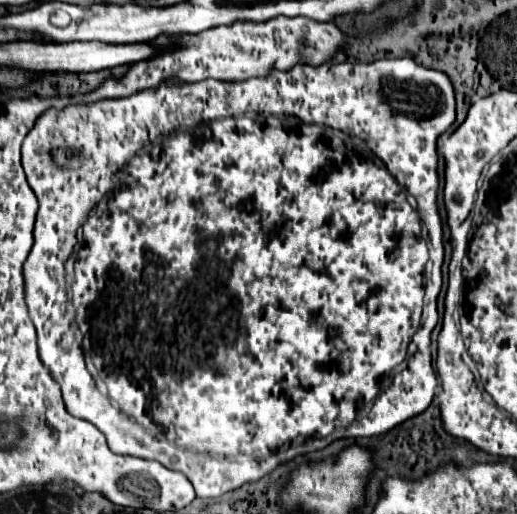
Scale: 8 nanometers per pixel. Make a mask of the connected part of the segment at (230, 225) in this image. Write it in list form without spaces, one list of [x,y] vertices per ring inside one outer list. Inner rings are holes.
[[[403,57],[403,59],[383,59],[383,61],[373,61],[373,63],[339,63],[339,65],[335,65],[335,63],[323,63],[323,65],[319,65],[319,67],[309,67],[309,65],[297,65],[297,67],[293,67],[293,69],[291,69],[291,71],[271,71],[271,75],[269,75],[269,77],[261,77],[261,79],[247,79],[247,81],[237,81],[237,83],[227,83],[227,81],[215,81],[215,79],[207,79],[207,81],[199,81],[199,83],[181,83],[181,85],[173,85],[173,83],[161,83],[161,87],[159,87],[159,89],[155,89],[155,91],[153,91],[153,89],[149,89],[149,91],[141,91],[141,93],[135,93],[135,95],[131,95],[131,97],[125,97],[125,99],[105,99],[105,101],[99,101],[99,103],[91,103],[91,105],[69,105],[69,107],[65,107],[65,109],[63,109],[63,111],[57,111],[57,109],[49,109],[49,111],[47,111],[47,113],[43,113],[43,115],[41,115],[41,117],[39,117],[39,119],[37,119],[37,123],[35,123],[35,127],[33,127],[33,129],[31,129],[31,131],[29,131],[29,135],[27,135],[27,137],[25,137],[25,141],[23,141],[23,149],[21,149],[21,155],[23,155],[23,169],[25,169],[25,175],[27,175],[27,183],[29,183],[29,187],[31,187],[31,189],[33,189],[33,193],[35,193],[35,195],[37,195],[37,201],[39,201],[39,211],[37,211],[37,221],[35,221],[35,229],[33,229],[33,237],[35,237],[35,243],[33,243],[33,249],[31,249],[31,253],[29,253],[29,257],[27,257],[27,259],[25,259],[25,263],[23,263],[23,279],[25,279],[25,299],[27,299],[27,307],[29,307],[29,315],[31,315],[31,319],[33,319],[33,325],[35,325],[35,329],[37,329],[37,339],[39,339],[39,355],[41,355],[41,359],[43,359],[43,363],[45,363],[45,365],[47,365],[47,367],[49,367],[49,371],[51,371],[51,375],[53,375],[53,379],[55,379],[55,381],[57,381],[57,383],[59,383],[59,385],[61,385],[61,391],[63,391],[63,401],[65,401],[65,405],[67,405],[67,411],[69,411],[69,413],[71,413],[71,415],[75,415],[75,417],[79,417],[79,419],[85,419],[85,421],[89,421],[89,423],[93,423],[93,425],[95,425],[95,427],[97,427],[97,429],[99,429],[99,431],[103,431],[103,435],[105,435],[105,437],[107,437],[107,443],[109,443],[109,449],[111,449],[111,451],[113,451],[113,453],[121,453],[121,455],[133,455],[133,457],[143,457],[143,459],[155,459],[155,461],[159,461],[159,463],[161,463],[161,465],[165,465],[165,467],[167,467],[167,469],[173,469],[173,471],[181,471],[181,473],[183,473],[183,475],[185,475],[185,477],[187,477],[187,479],[189,479],[189,481],[191,481],[191,483],[193,483],[193,487],[195,487],[195,493],[197,493],[197,497],[219,497],[219,495],[223,495],[223,493],[227,493],[227,491],[233,491],[233,489],[237,489],[237,487],[241,487],[241,485],[243,485],[243,483],[249,483],[249,481],[257,481],[257,479],[261,479],[261,477],[265,477],[265,475],[269,475],[269,473],[271,473],[271,471],[273,471],[273,469],[275,469],[275,467],[277,467],[277,465],[279,465],[279,463],[283,463],[283,461],[291,461],[291,459],[293,459],[293,457],[295,457],[295,455],[303,455],[303,453],[309,453],[309,451],[317,451],[317,449],[323,449],[323,447],[325,447],[325,445],[329,445],[329,443],[331,443],[331,441],[321,441],[321,439],[325,439],[325,437],[327,437],[327,435],[331,435],[331,433],[333,433],[333,431],[335,431],[335,429],[337,429],[337,427],[343,427],[343,423],[341,423],[341,415],[339,415],[339,413],[341,413],[341,409],[339,409],[339,403],[341,403],[341,401],[351,401],[351,403],[355,403],[355,405],[361,405],[361,403],[369,403],[369,401],[373,401],[373,407],[371,407],[371,411],[369,411],[369,413],[367,413],[367,415],[365,415],[365,417],[361,417],[361,419],[357,419],[357,421],[353,421],[353,423],[351,423],[351,425],[347,425],[347,427],[349,427],[349,437],[371,437],[371,435],[379,435],[379,433],[385,433],[385,431],[389,431],[389,429],[393,429],[393,427],[395,427],[395,425],[399,425],[399,423],[403,423],[403,421],[407,421],[407,419],[411,419],[411,417],[415,417],[415,415],[419,415],[419,413],[423,413],[423,411],[425,411],[425,409],[427,409],[427,407],[429,407],[429,405],[431,405],[431,401],[433,401],[433,395],[435,395],[435,387],[437,387],[437,375],[435,375],[435,371],[434,371],[434,369],[433,369],[433,367],[432,367],[432,360],[431,360],[431,349],[430,349],[430,344],[431,344],[431,336],[430,336],[430,335],[431,335],[431,333],[432,333],[432,331],[433,331],[433,329],[434,329],[434,328],[435,328],[435,326],[436,326],[436,325],[437,325],[437,323],[438,323],[438,320],[439,320],[439,314],[438,314],[438,310],[437,310],[437,298],[438,298],[438,295],[439,295],[439,293],[440,293],[440,291],[441,291],[441,287],[442,287],[442,273],[441,273],[441,266],[442,266],[442,263],[443,263],[443,259],[444,259],[444,246],[443,246],[443,241],[441,241],[441,239],[443,239],[443,225],[441,225],[441,217],[439,217],[439,211],[437,211],[437,203],[435,203],[435,201],[437,201],[437,187],[439,187],[439,177],[437,177],[437,149],[435,149],[435,143],[437,143],[437,137],[439,137],[439,135],[441,135],[441,133],[443,133],[443,131],[445,131],[445,129],[447,129],[447,127],[449,127],[449,125],[451,125],[451,123],[453,123],[453,121],[455,121],[455,89],[453,89],[453,83],[451,83],[451,79],[449,79],[449,77],[447,77],[447,75],[445,75],[445,73],[441,73],[441,71],[435,71],[435,69],[427,69],[427,67],[421,67],[421,65],[417,65],[417,63],[415,63],[415,61],[413,61],[413,59],[409,59],[409,57]],[[287,117],[295,117],[295,119],[299,119],[299,121],[301,121],[301,123],[309,123],[309,129],[311,129],[311,135],[307,135],[307,137],[305,137],[305,135],[301,135],[301,129],[307,129],[307,127],[305,127],[305,125],[301,125],[301,123],[299,123],[299,121],[295,121],[295,123],[293,123],[293,127],[289,127],[289,125],[287,125],[287,123],[285,123],[285,121],[287,121]],[[53,149],[65,149],[65,151],[69,151],[69,153],[73,153],[73,155],[79,155],[79,157],[81,157],[81,167],[79,167],[79,159],[69,159],[69,157],[67,157],[67,155],[65,155],[65,153],[57,153],[57,155],[55,155],[55,161],[57,161],[57,163],[61,163],[61,165],[69,165],[69,167],[61,167],[61,165],[57,165],[57,163],[55,163],[55,161],[53,161],[53,155],[51,155],[51,151],[53,151]],[[407,193],[409,193],[409,195],[413,195],[413,197],[415,197],[415,201],[417,201],[417,211],[415,211],[415,209],[413,209],[413,207],[411,207],[411,205],[409,205],[409,203],[407,203]],[[421,223],[423,223],[423,225],[425,225],[425,229],[427,229],[427,235],[429,235],[429,253],[427,253],[427,241],[425,241],[425,237],[423,237],[423,235],[421,235]],[[77,241],[78,241],[78,244],[79,244],[79,243],[80,243],[80,244],[81,244],[81,247],[79,247],[79,251],[77,251],[77,261],[75,261],[75,260],[76,260],[76,257],[72,257],[72,256],[71,256],[71,253],[73,253],[73,247],[75,247],[75,243],[77,243]],[[429,259],[430,259],[430,261],[431,261],[431,263],[432,263],[432,264],[433,264],[433,269],[432,269],[432,272],[431,272],[431,278],[430,278],[430,280],[429,280],[429,282],[427,282],[427,283],[426,283],[426,286],[425,286],[425,277],[423,277],[423,269],[425,269],[425,263],[427,263],[427,261],[429,261]],[[65,277],[67,277],[67,284],[68,284],[68,285],[69,285],[69,286],[71,286],[71,284],[72,284],[72,283],[73,283],[73,287],[71,287],[71,291],[73,291],[73,297],[71,297],[71,303],[69,303],[69,302],[70,302],[70,301],[69,301],[69,298],[68,298],[68,294],[67,294],[67,289],[65,289]],[[137,315],[139,315],[139,357],[137,357],[137,341],[135,341],[135,335],[137,335]],[[83,339],[89,339],[89,341],[91,341],[91,348],[89,348],[89,349],[86,349],[86,361],[85,361],[85,351],[83,351]],[[407,345],[408,345],[408,353],[414,353],[414,354],[413,354],[413,355],[412,355],[412,356],[411,356],[411,357],[409,357],[409,359],[407,359],[407,367],[405,367],[405,369],[401,369],[401,371],[397,371],[397,373],[393,373],[393,369],[395,369],[395,367],[397,367],[397,365],[401,365],[401,363],[403,363],[403,361],[405,361],[405,357],[407,357]],[[391,373],[393,373],[393,377],[391,377],[391,381],[389,381],[389,387],[387,387],[387,389],[385,389],[385,385],[383,385],[383,383],[385,383],[385,377],[389,377],[389,375],[391,375]]]

